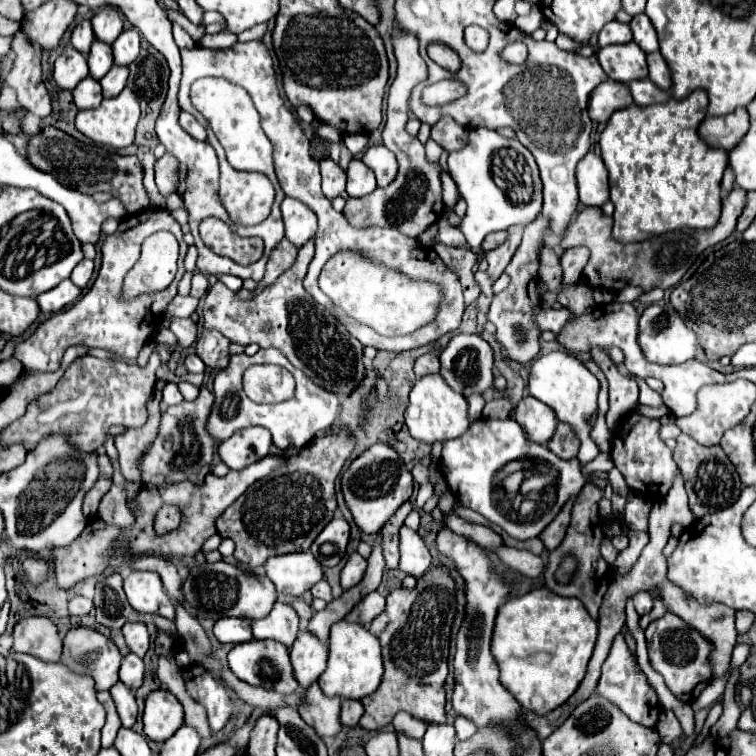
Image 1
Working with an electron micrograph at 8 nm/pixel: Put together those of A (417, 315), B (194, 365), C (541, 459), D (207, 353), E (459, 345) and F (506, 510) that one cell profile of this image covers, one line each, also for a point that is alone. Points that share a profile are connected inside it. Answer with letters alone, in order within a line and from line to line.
A
B
C F
D
E

